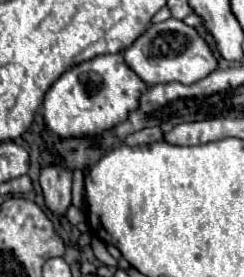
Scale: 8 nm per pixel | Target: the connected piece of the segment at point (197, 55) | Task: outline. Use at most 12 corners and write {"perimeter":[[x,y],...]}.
{"perimeter":[[151,24],[123,56],[149,86],[195,84],[217,58],[193,26]]}

